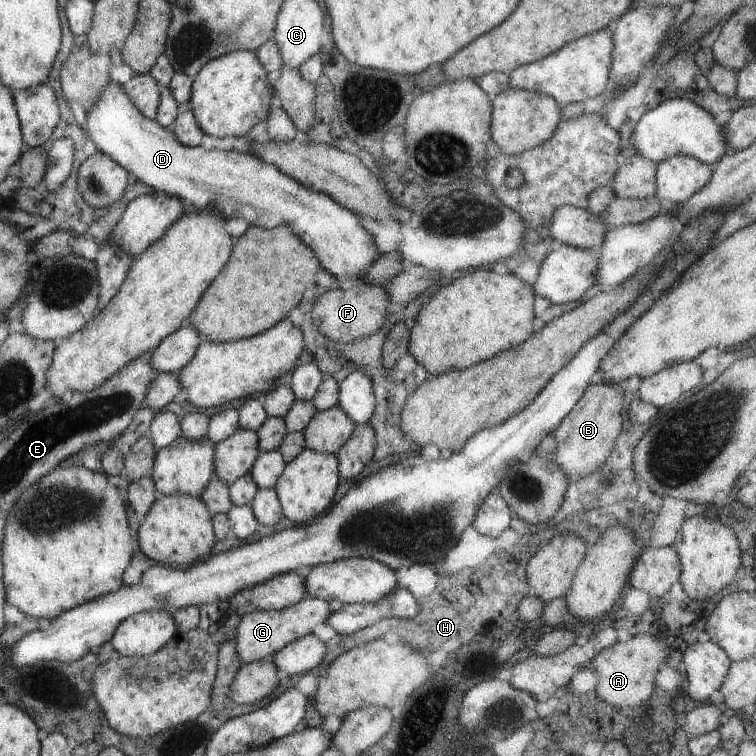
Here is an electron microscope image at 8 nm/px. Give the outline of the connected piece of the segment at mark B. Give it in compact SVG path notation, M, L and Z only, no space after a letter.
M594 378L573 408L557 422L557 426L551 431L551 436L555 440L555 462L557 468L565 474L567 483L591 474L595 468L605 463L615 438L621 434L622 402L623 392L619 386L605 384Z

